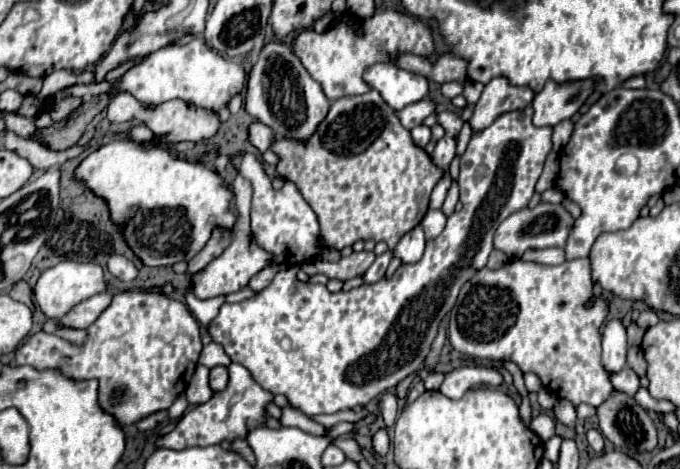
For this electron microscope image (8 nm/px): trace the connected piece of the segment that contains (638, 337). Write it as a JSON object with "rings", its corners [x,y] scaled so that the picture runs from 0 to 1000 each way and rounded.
{"rings":[[[926,691],[924,695],[924,733],[926,738],[941,738],[944,733],[944,721],[947,721],[947,699],[935,695],[935,691]]]}

